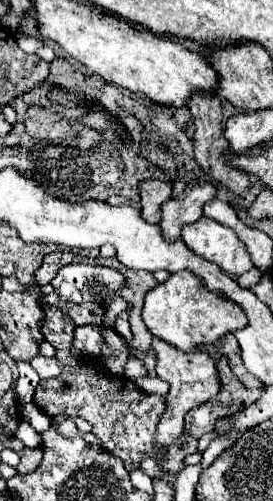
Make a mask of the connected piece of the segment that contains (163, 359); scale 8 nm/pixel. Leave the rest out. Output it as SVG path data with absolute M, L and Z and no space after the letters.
M153 337L151 347L157 353L157 375L169 383L167 409L161 415L159 423L157 423L157 431L155 431L155 437L153 437L153 449L161 457L161 455L167 453L169 445L179 435L183 435L183 417L185 417L185 413L191 407L215 397L219 393L219 379L217 379L215 361L209 357L207 351L195 349L191 353L185 353L185 351L179 351L177 347L173 347L173 345L167 345L165 341L159 341L159 337Z

